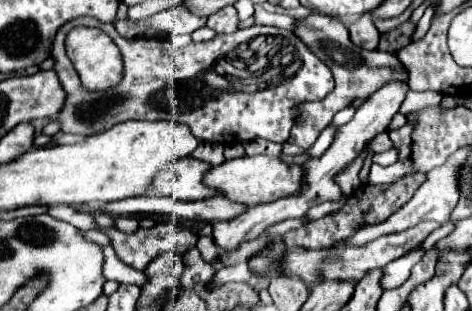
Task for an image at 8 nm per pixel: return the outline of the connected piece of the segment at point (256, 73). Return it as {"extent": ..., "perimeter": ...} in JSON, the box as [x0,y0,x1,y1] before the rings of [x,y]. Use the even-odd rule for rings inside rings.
{"extent":[51,16,335,144],"perimeter":[[[85,16],[85,18],[75,18],[73,22],[67,22],[59,28],[55,42],[53,42],[51,56],[55,58],[55,72],[61,80],[61,86],[67,92],[67,100],[57,116],[61,130],[71,132],[71,134],[85,134],[85,136],[101,134],[101,132],[113,128],[115,124],[121,124],[127,120],[151,120],[151,122],[153,120],[171,120],[171,122],[187,124],[191,128],[191,134],[203,142],[239,144],[239,142],[263,138],[263,140],[271,140],[277,144],[285,144],[287,136],[291,134],[291,128],[297,122],[301,102],[319,102],[327,94],[331,94],[331,88],[335,86],[331,68],[325,62],[319,62],[319,58],[315,58],[315,54],[311,54],[311,50],[307,50],[307,46],[303,46],[303,42],[297,38],[295,32],[275,28],[275,26],[259,26],[259,24],[245,28],[245,30],[237,30],[233,34],[217,36],[209,42],[199,42],[199,44],[191,42],[189,46],[177,48],[169,40],[159,40],[159,38],[125,40],[119,36],[119,32],[115,30],[113,24],[103,24],[95,18]],[[79,26],[99,28],[107,36],[111,36],[111,40],[119,46],[119,50],[123,54],[125,70],[123,70],[121,82],[115,88],[105,90],[105,92],[89,92],[83,88],[83,84],[81,84],[81,80],[79,80],[79,76],[77,76],[77,72],[75,72],[75,68],[65,52],[65,38],[67,38],[69,30],[79,28]],[[229,52],[233,52],[233,84],[231,84],[231,88],[199,96],[197,78],[211,72],[215,68],[215,64],[221,58],[225,58]]]}

